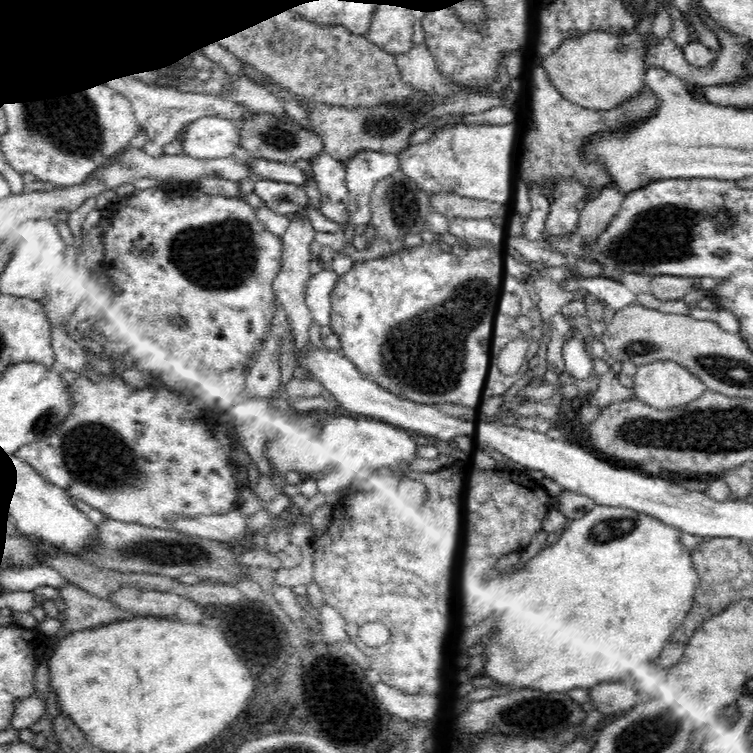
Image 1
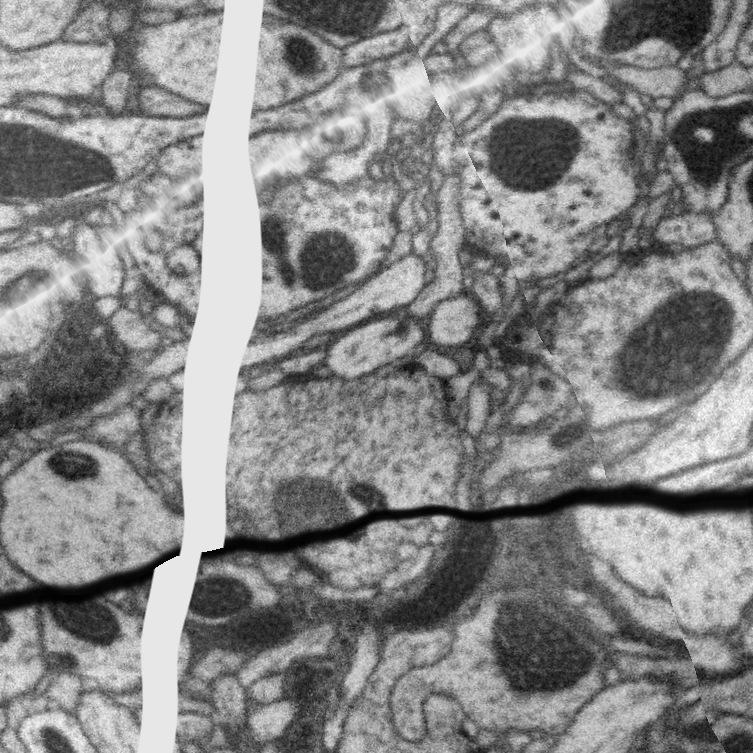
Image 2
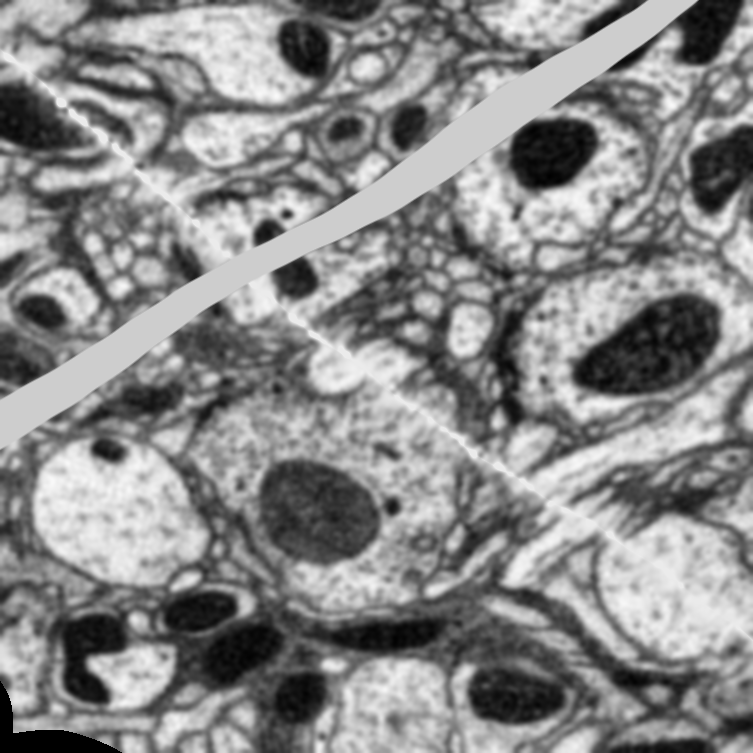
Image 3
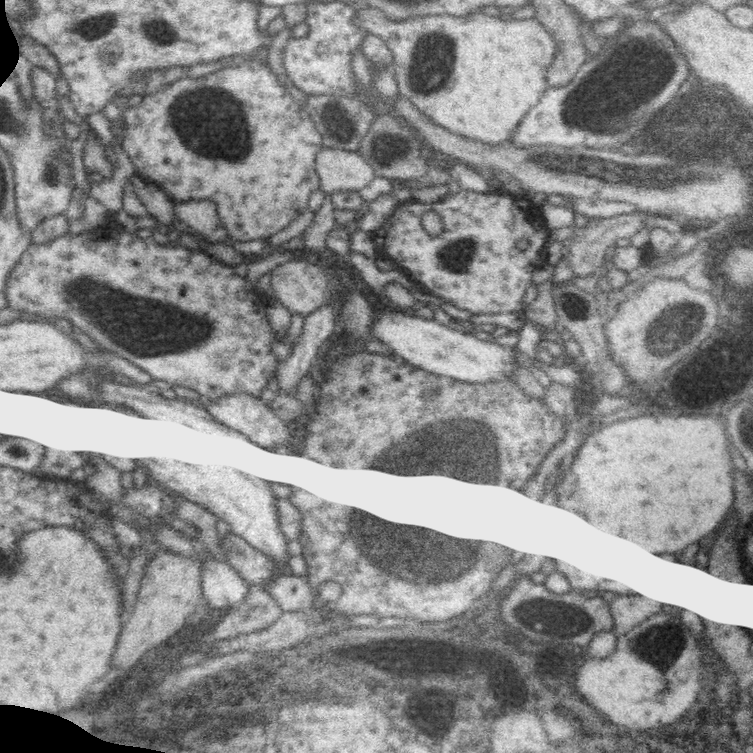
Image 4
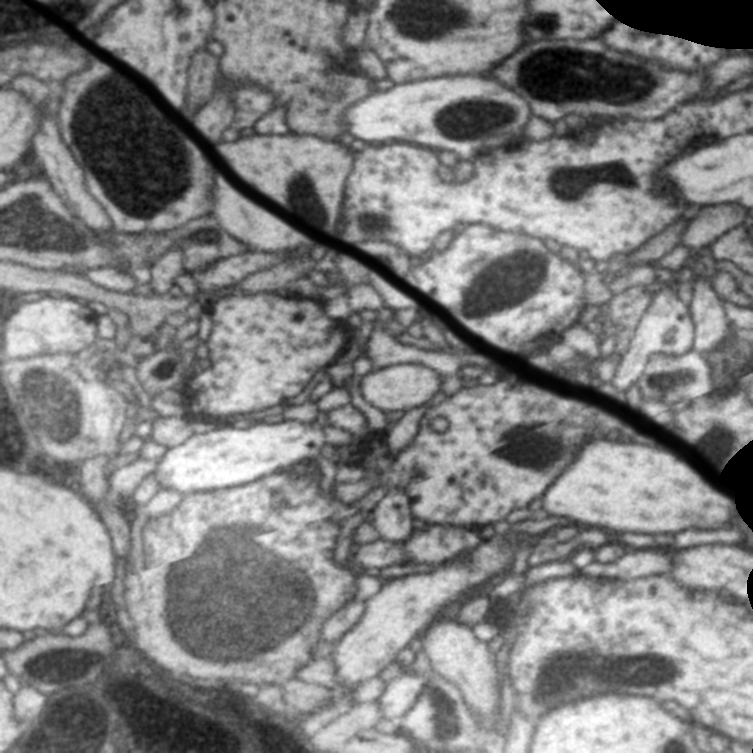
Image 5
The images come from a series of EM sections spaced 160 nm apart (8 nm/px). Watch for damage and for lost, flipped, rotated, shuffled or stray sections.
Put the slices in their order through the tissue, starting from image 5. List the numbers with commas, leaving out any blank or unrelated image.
5, 4, 3, 2, 1

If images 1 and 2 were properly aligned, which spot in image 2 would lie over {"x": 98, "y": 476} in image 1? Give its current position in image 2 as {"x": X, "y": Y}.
{"x": 697, "y": 352}

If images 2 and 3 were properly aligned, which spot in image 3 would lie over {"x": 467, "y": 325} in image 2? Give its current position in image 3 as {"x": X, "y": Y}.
{"x": 496, "y": 341}

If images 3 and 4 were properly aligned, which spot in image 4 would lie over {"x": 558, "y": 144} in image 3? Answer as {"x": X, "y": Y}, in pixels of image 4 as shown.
{"x": 205, "y": 106}

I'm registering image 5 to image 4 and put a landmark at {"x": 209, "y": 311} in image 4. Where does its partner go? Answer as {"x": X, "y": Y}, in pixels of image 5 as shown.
{"x": 515, "y": 419}

